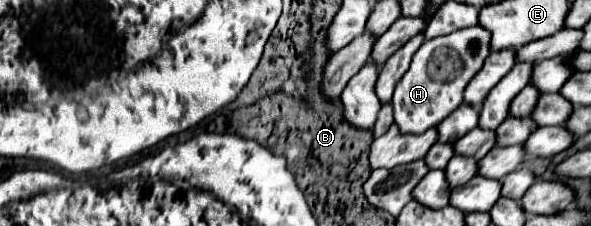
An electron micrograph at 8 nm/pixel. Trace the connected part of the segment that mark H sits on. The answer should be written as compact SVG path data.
M476 25L422 43L410 63L410 69L398 81L392 97L394 123L402 133L424 133L442 123L456 107L462 105L466 85L474 79L490 55L490 37L488 29Z

